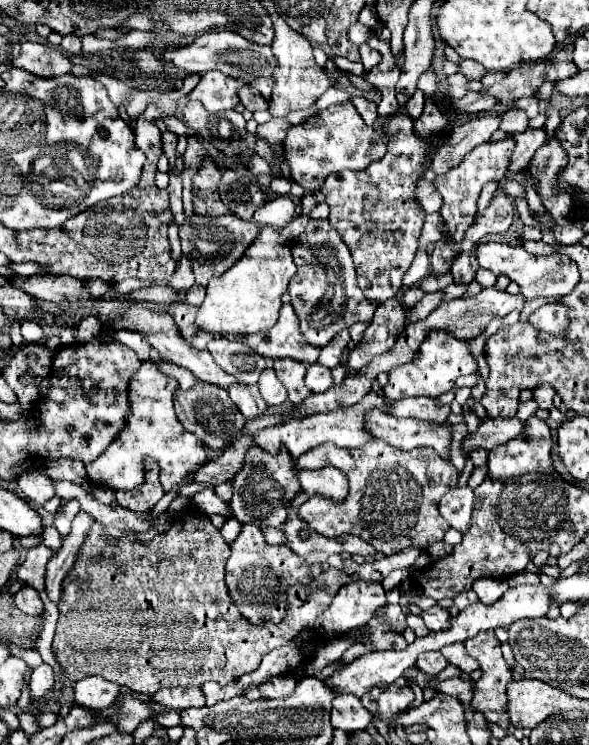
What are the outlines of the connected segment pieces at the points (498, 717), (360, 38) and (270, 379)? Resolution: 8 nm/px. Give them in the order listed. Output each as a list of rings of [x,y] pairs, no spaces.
[[[480,632],[478,636],[466,640],[464,646],[466,646],[468,654],[480,664],[480,670],[482,670],[482,676],[480,676],[480,680],[478,680],[476,686],[474,686],[471,706],[482,712],[487,721],[507,728],[510,724],[510,720],[508,714],[506,714],[506,708],[508,708],[506,686],[508,686],[508,682],[512,680],[512,668],[508,666],[508,662],[506,662],[504,656],[502,656],[498,638],[494,636],[494,632]]]
[[[356,22],[356,24],[352,24],[350,26],[350,30],[348,30],[348,38],[354,42],[354,44],[364,44],[366,40],[368,40],[368,28],[366,26],[362,26],[360,22]]]
[[[272,368],[262,370],[260,380],[258,380],[258,386],[260,386],[260,394],[262,394],[262,398],[268,402],[268,406],[280,406],[280,404],[284,404],[286,398],[288,398],[286,388],[284,388],[282,382],[276,378],[276,374],[274,374]]]

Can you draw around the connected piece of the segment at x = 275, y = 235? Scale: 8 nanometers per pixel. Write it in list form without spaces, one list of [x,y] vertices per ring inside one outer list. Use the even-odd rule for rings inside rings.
[[[264,226],[244,256],[220,278],[206,286],[206,300],[198,310],[198,326],[214,334],[254,334],[272,328],[278,320],[282,294],[296,272],[290,242],[270,226]]]

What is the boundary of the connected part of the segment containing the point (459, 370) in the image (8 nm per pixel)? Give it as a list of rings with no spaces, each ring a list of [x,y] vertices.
[[[434,330],[422,342],[416,360],[390,370],[384,392],[390,400],[402,400],[408,396],[440,396],[454,388],[456,378],[466,374],[474,374],[474,358],[470,356],[468,342],[454,338],[446,330]]]

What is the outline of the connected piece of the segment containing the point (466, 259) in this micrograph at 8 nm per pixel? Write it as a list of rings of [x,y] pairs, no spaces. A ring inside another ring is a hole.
[[[474,250],[470,252],[462,252],[458,256],[458,260],[452,264],[452,276],[456,280],[456,284],[468,284],[470,278],[474,278],[478,270],[478,262],[476,262],[476,256],[474,256]]]

